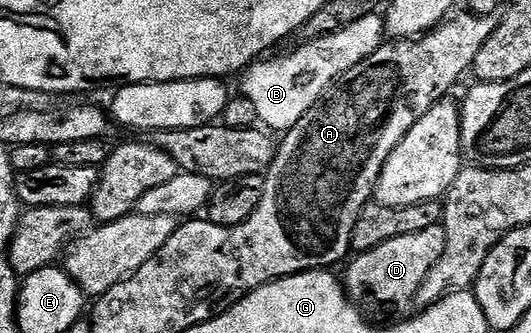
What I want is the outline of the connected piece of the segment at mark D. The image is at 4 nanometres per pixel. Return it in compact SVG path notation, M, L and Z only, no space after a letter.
M441 225L422 233L393 237L385 241L385 245L377 245L377 249L360 251L346 264L347 276L344 274L341 279L347 298L367 317L391 315L407 306L410 308L421 281L425 281L429 269L441 261L441 253L445 253L445 229Z

